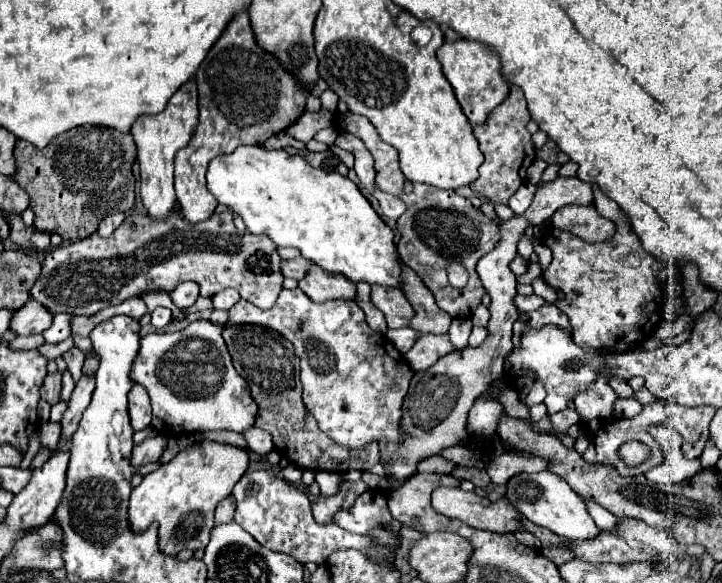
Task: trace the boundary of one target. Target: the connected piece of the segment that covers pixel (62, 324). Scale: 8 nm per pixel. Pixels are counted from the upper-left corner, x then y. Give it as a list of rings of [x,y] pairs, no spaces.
[[[58,314],[58,316],[54,316],[52,326],[42,332],[44,340],[46,340],[46,342],[66,340],[66,338],[70,336],[70,332],[68,332],[68,318],[72,318],[72,316],[68,316],[68,314]]]

